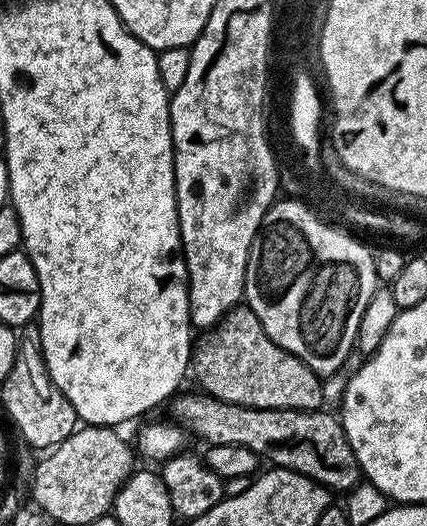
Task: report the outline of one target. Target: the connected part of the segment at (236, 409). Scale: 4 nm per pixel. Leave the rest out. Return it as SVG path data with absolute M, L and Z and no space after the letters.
M206 393L183 394L176 394L170 400L170 418L194 438L196 435L204 439L204 444L248 447L260 460L268 459L268 464L301 473L335 493L351 491L361 482L359 462L345 437L343 424L338 414L327 412L330 410L257 409L233 405Z

